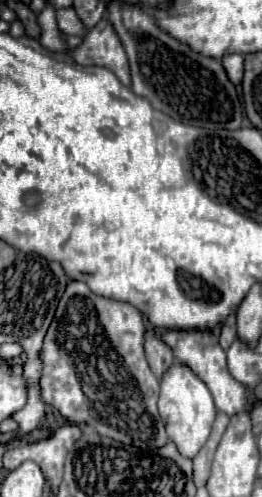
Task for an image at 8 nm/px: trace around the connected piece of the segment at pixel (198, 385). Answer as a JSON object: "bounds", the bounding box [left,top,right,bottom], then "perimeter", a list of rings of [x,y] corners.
{"bounds":[159,363,217,457],"perimeter":[[[173,363],[169,371],[161,377],[161,393],[159,393],[159,413],[165,421],[169,439],[177,445],[179,453],[185,457],[195,457],[199,449],[205,445],[211,423],[215,421],[217,409],[213,405],[213,397],[207,389],[207,385],[183,363]]]}

